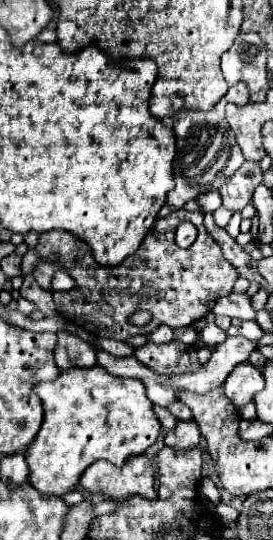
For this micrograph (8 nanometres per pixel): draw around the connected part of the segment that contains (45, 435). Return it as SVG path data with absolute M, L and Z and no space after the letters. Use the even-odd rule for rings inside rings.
M70 368L52 382L38 382L34 392L44 404L44 422L36 440L26 450L26 462L30 466L30 484L46 496L64 496L78 486L82 472L96 460L108 460L122 466L128 458L144 454L160 434L160 420L154 412L154 404L146 396L146 388L138 378L116 378L104 368Z

